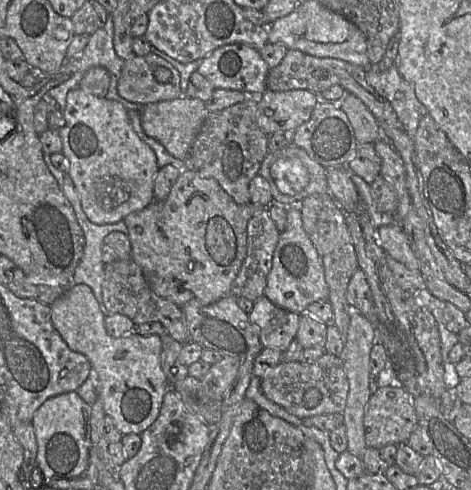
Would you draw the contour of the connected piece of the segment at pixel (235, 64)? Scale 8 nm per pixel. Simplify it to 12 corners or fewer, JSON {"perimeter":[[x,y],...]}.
{"perimeter":[[243,44],[219,47],[198,72],[216,89],[258,98],[270,68]]}

